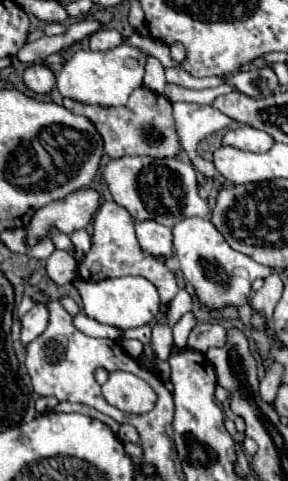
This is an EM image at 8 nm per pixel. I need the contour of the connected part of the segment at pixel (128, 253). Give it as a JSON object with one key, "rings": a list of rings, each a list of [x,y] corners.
{"rings":[[[104,201],[98,211],[98,215],[94,215],[94,233],[92,233],[92,247],[90,251],[82,257],[82,261],[78,263],[78,279],[82,281],[102,281],[108,277],[124,277],[124,275],[140,275],[144,279],[148,279],[150,283],[154,283],[154,287],[160,293],[160,303],[162,305],[170,305],[170,301],[174,299],[174,295],[178,293],[178,283],[176,283],[176,275],[174,271],[170,271],[162,261],[154,259],[152,255],[144,253],[136,241],[134,235],[134,221],[130,217],[130,213],[126,213],[126,209],[122,209],[120,205],[114,205],[114,201]]]}

